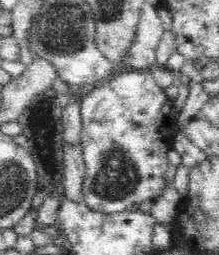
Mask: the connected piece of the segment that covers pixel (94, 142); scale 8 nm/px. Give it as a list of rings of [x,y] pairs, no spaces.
[[[119,70],[110,80],[93,88],[79,100],[82,127],[80,144],[84,149],[84,177],[80,186],[80,200],[92,211],[116,213],[120,210],[137,211],[143,202],[154,202],[173,187],[167,174],[171,170],[170,149],[173,148],[177,126],[169,118],[170,99],[159,87],[151,71]]]

